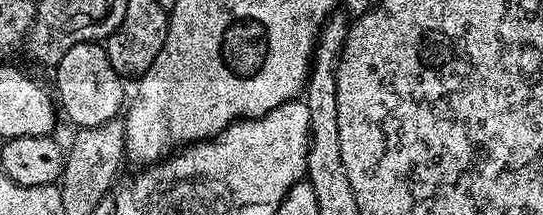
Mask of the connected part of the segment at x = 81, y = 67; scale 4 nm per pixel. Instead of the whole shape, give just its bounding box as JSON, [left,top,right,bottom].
[53,42,125,129]

